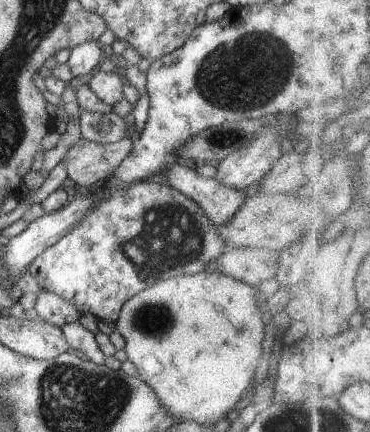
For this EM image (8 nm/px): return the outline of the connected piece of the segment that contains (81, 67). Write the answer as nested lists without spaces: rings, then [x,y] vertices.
[[[98,40],[88,41],[70,49],[69,59],[66,64],[73,72],[75,79],[82,81],[91,76],[91,71],[101,63],[101,55],[105,50]]]

